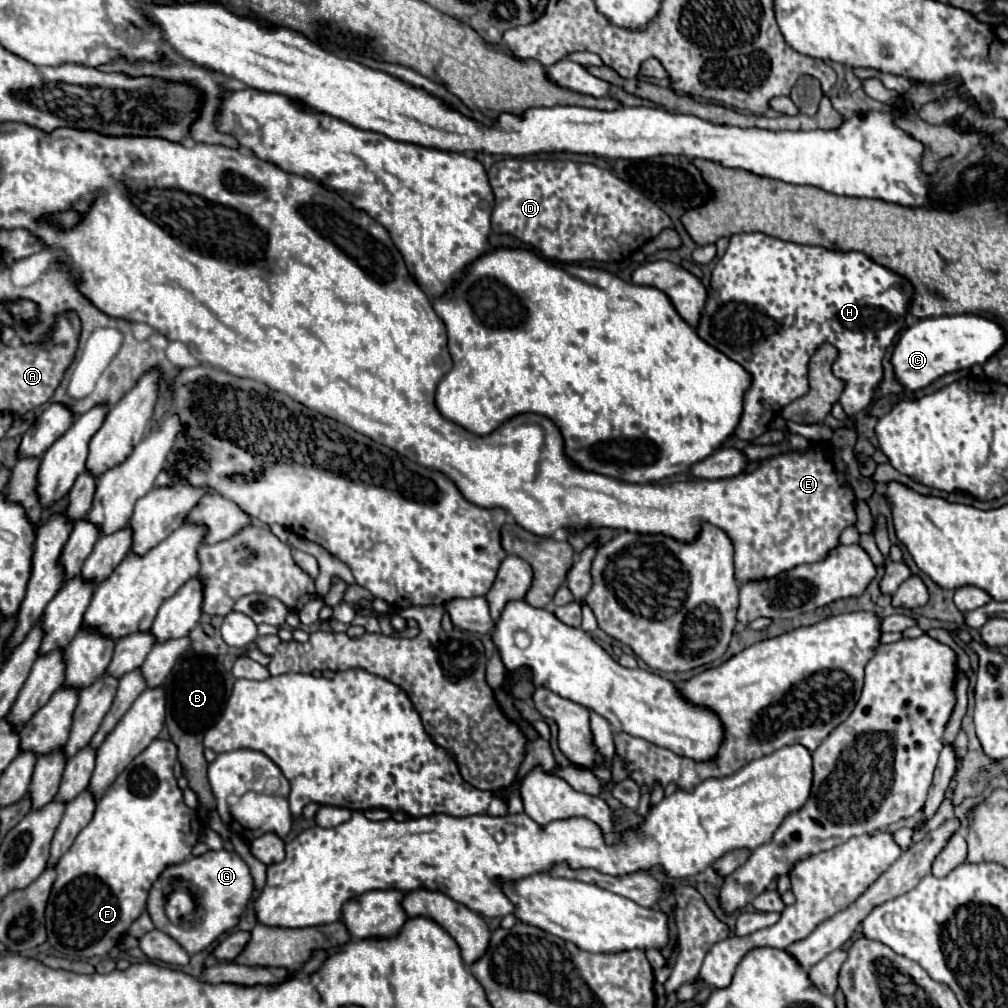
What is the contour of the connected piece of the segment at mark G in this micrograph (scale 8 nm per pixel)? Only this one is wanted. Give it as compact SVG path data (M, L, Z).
M207 851L201 857L191 857L179 865L169 867L167 871L175 871L171 873L171 877L183 877L185 881L193 883L199 891L199 903L203 907L203 919L197 925L191 927L181 927L169 921L169 917L165 915L165 893L163 893L163 877L153 885L151 893L149 893L149 901L147 901L147 911L155 923L155 927L159 931L165 931L169 937L173 937L189 955L195 955L199 951L205 951L219 935L231 931L237 923L241 913L245 911L251 895L253 895L253 877L251 871L247 867L247 863L235 853L235 851Z

